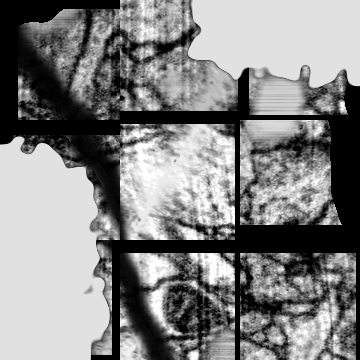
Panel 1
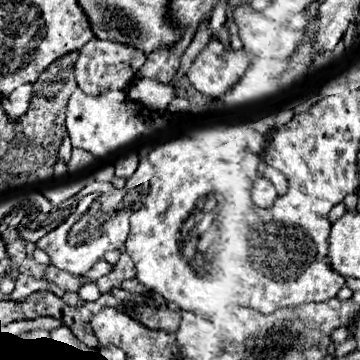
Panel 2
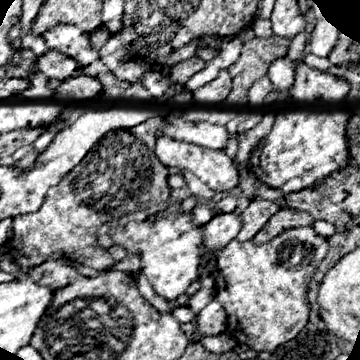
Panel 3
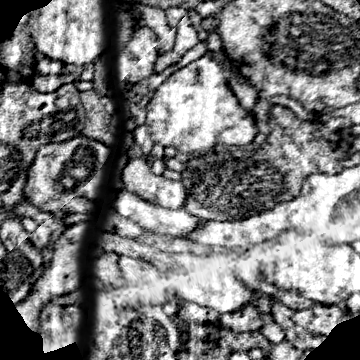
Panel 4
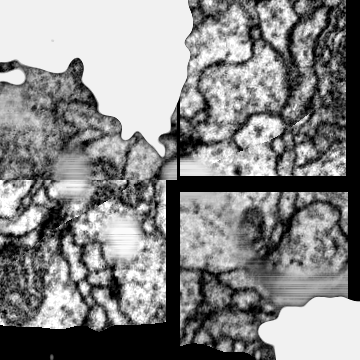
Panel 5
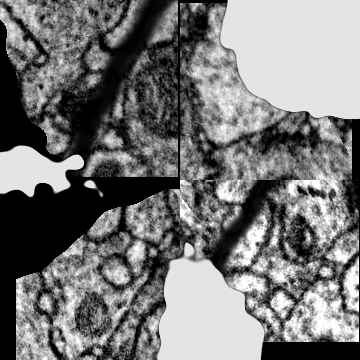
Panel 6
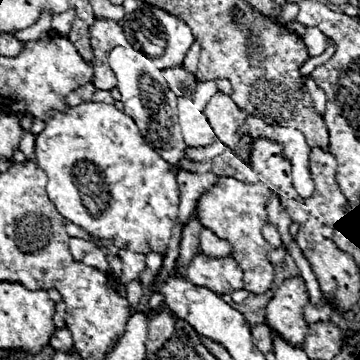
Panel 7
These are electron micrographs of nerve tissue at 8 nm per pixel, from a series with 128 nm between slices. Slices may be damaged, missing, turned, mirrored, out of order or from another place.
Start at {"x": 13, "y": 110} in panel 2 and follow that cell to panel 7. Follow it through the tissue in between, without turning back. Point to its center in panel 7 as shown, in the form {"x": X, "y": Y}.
{"x": 318, "y": 101}

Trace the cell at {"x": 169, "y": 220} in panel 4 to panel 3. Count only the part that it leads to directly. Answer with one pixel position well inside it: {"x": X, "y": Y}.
{"x": 211, "y": 138}

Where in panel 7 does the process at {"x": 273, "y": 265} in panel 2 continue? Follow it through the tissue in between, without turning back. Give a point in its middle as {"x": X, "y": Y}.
{"x": 20, "y": 236}

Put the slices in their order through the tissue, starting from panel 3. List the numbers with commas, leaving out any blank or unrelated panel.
3, 4, 6, 5, 1, 7, 2

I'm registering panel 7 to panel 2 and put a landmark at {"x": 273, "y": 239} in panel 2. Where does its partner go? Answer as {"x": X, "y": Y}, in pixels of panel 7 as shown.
{"x": 44, "y": 227}

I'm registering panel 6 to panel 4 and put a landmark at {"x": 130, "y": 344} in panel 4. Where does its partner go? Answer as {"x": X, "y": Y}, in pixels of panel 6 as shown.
{"x": 97, "y": 309}

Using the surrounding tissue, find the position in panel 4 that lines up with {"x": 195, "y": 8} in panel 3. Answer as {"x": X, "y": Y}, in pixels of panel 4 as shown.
{"x": 106, "y": 345}

